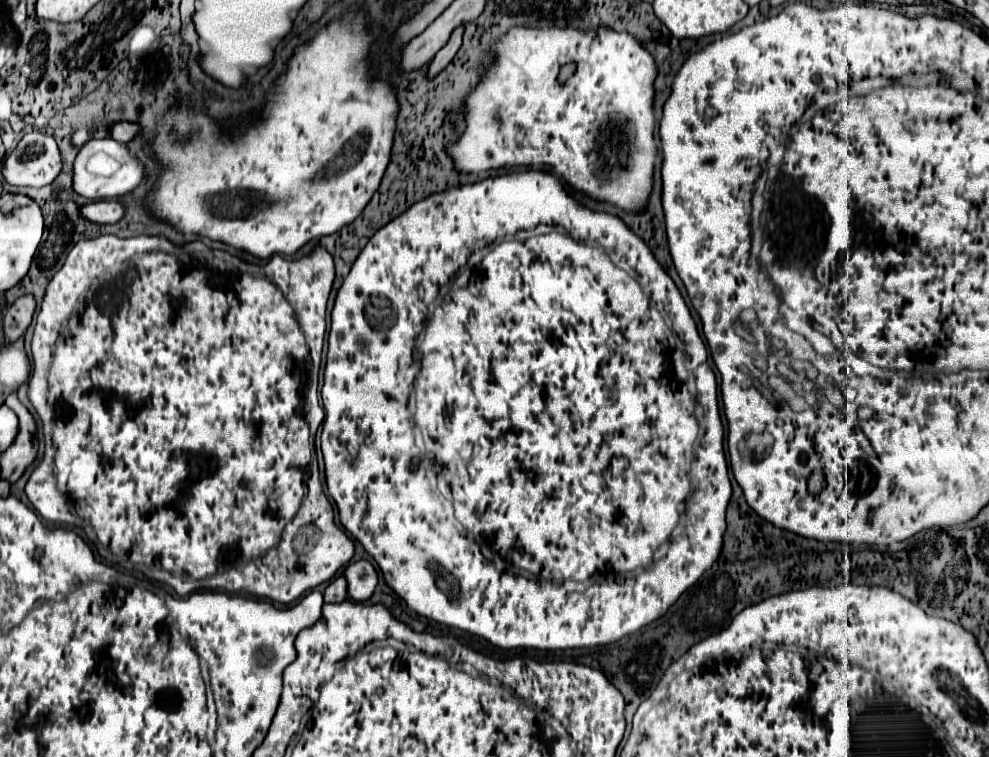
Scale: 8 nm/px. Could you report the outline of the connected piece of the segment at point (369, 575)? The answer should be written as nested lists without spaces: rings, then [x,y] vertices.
[[[354,562],[344,570],[346,582],[348,582],[348,598],[352,598],[354,602],[364,602],[372,596],[376,584],[378,584],[378,574],[376,568],[366,562]]]

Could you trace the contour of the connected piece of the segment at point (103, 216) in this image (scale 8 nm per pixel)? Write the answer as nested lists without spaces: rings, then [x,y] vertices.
[[[110,200],[110,202],[90,202],[84,206],[84,216],[96,224],[116,224],[124,216],[124,204]]]

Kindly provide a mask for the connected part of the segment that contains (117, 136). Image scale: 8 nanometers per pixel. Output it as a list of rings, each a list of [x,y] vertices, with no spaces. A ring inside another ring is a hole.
[[[116,122],[110,128],[110,134],[112,134],[114,140],[120,140],[124,144],[130,144],[132,140],[136,140],[142,134],[142,130],[140,130],[140,126],[130,124],[130,122]]]

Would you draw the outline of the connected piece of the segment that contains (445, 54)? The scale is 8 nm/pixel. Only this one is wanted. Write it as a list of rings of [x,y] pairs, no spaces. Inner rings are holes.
[[[458,28],[454,34],[452,34],[452,38],[448,40],[448,44],[432,58],[432,62],[430,62],[430,66],[428,66],[428,78],[436,78],[448,64],[450,64],[450,60],[454,58],[454,54],[458,52],[458,48],[460,48],[460,44],[462,44],[462,32],[464,32],[464,28]]]

